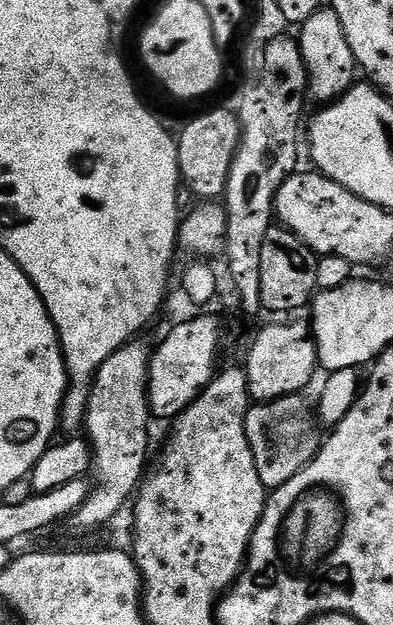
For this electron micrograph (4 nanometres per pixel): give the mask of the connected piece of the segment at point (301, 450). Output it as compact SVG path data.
M301 394L285 395L279 399L269 401L258 401L246 412L246 436L248 445L252 449L252 461L256 461L256 473L260 473L260 481L267 489L273 489L284 485L296 473L300 473L309 465L317 455L320 446L320 435L318 439L319 420L316 411L302 400Z

